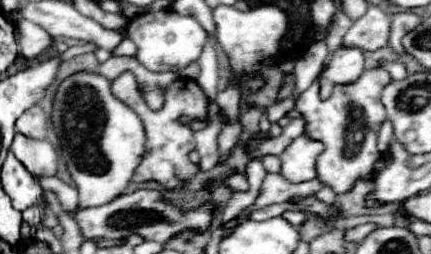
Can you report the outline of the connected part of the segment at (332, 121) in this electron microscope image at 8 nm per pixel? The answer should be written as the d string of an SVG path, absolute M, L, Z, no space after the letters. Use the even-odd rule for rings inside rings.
M371 69L365 71L357 83L353 85L339 85L333 95L327 101L319 99L319 85L317 81L313 81L313 85L297 99L297 109L301 111L301 115L307 119L307 135L313 139L319 139L325 145L325 151L319 155L317 163L315 163L315 171L317 171L317 179L331 187L337 195L343 195L347 191L351 191L355 187L357 181L371 181L373 173L375 173L375 163L379 161L381 153L377 149L377 133L379 133L379 125L381 121L387 117L385 115L385 107L381 105L379 93L381 89L391 83L391 77L385 69ZM359 109L361 113L361 121L365 125L365 139L363 145L359 147L357 153L347 153L345 149L345 137L347 137L347 125L351 123L351 111Z

